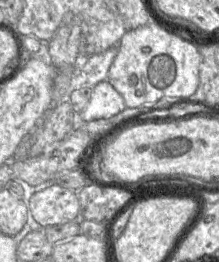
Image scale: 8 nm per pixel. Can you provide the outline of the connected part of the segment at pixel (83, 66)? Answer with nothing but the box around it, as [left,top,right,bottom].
[71,45,118,91]

